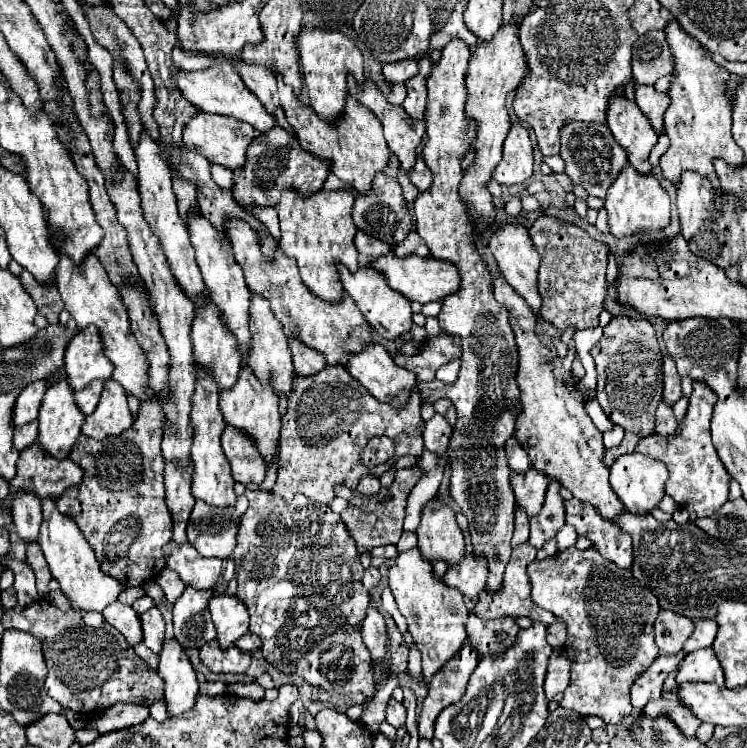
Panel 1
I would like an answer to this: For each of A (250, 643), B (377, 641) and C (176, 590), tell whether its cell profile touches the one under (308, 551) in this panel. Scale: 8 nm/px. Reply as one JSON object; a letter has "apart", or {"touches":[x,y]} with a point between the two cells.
{"A":{"touches":[259,637]},"B":{"touches":[362,638]},"C":"apart"}

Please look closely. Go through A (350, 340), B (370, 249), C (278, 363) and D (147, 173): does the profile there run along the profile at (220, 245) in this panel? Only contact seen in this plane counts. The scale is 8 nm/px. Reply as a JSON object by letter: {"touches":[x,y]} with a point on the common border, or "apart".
{"A":{"touches":[237,260]},"B":"apart","C":{"touches":[248,325]},"D":{"touches":[195,257]}}

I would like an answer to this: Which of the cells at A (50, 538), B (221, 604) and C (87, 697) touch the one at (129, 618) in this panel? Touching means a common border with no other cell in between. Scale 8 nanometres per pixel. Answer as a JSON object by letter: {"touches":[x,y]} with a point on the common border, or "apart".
{"A":{"touches":[108,604]},"B":"apart","C":{"touches":[117,630]}}

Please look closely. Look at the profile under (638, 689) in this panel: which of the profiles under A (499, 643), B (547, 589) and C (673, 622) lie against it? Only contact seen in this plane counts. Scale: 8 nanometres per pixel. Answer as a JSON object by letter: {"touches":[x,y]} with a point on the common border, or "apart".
{"A":"apart","B":{"touches":[635,677]},"C":{"touches":[670,654]}}

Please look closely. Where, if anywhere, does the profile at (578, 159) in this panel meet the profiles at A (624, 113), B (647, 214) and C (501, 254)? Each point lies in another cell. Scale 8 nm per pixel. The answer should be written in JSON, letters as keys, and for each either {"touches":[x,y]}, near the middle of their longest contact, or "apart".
{"A":{"touches":[617,141]},"B":{"touches":[614,180]},"C":"apart"}

